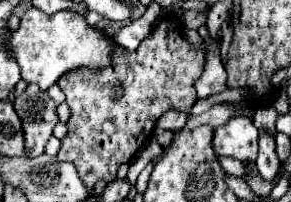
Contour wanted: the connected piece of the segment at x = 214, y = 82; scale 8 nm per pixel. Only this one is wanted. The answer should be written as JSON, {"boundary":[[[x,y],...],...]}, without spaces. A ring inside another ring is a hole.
{"boundary":[[[219,49],[215,51],[207,51],[207,63],[205,63],[205,71],[203,75],[197,79],[195,83],[195,89],[197,89],[197,97],[203,99],[203,97],[209,97],[213,93],[221,93],[227,89],[225,85],[227,81],[227,73],[225,73],[225,67],[219,59]]]}

